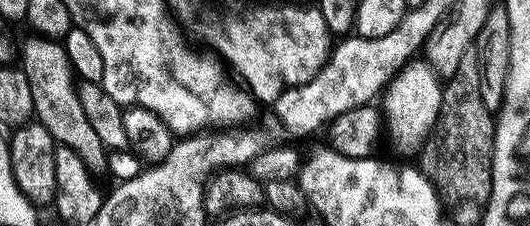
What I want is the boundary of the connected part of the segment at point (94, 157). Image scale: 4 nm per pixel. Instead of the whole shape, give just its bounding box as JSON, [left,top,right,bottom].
[20,36,108,170]

